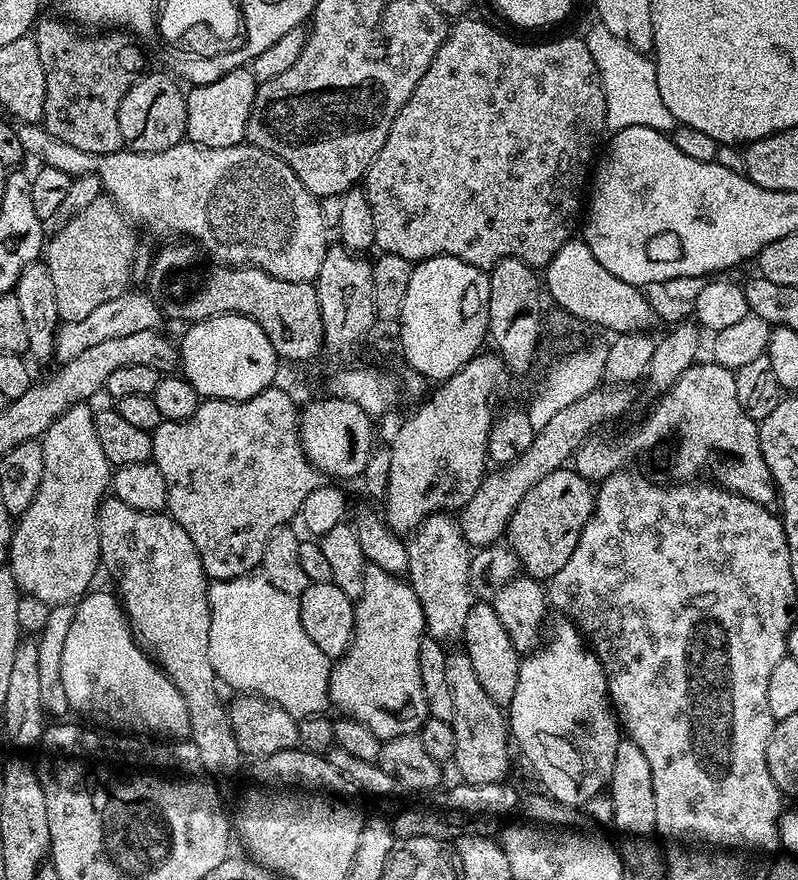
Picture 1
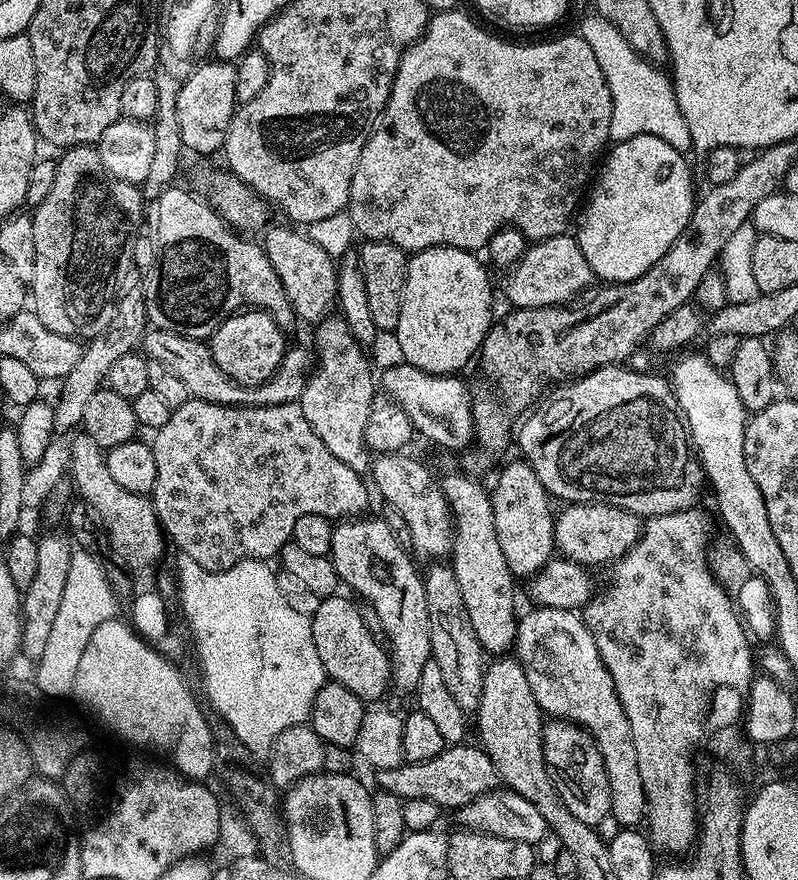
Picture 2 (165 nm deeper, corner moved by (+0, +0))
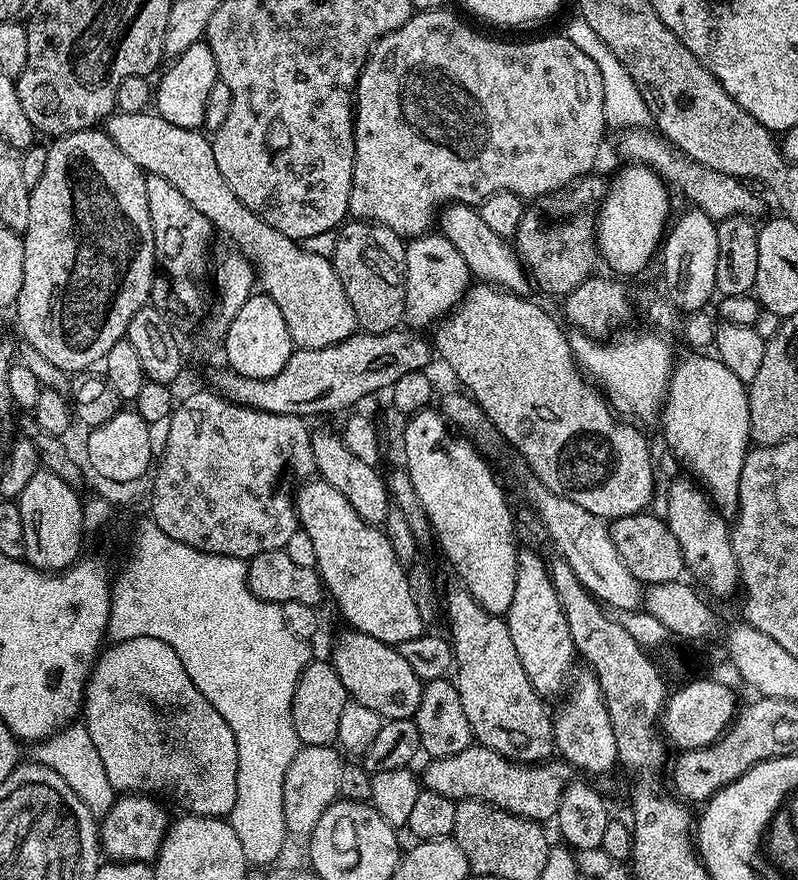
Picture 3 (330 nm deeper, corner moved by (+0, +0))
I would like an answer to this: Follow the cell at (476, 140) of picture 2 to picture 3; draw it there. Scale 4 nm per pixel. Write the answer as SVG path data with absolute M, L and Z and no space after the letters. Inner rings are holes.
M439 8L433 12L416 12L402 26L398 26L398 30L388 32L381 40L377 40L372 46L371 52L368 53L368 60L364 64L364 69L360 71L360 77L356 83L356 91L354 93L354 146L356 153L354 154L354 174L352 175L352 185L350 186L350 202L348 203L349 213L355 219L367 220L370 224L381 224L390 230L394 230L394 234L398 234L402 238L415 238L425 235L429 231L428 228L437 223L438 213L445 206L450 204L471 204L478 206L490 194L495 192L513 192L524 197L525 201L531 202L537 200L539 196L548 196L552 192L557 192L560 188L565 188L567 184L573 180L578 180L582 176L587 176L593 171L592 168L596 164L596 159L600 156L600 143L604 140L604 124L606 128L606 101L602 94L602 74L598 74L598 66L594 66L594 58L590 58L590 54L582 54L582 50L578 50L578 46L574 46L574 42L568 40L567 35L560 36L544 36L541 40L528 40L525 44L503 44L500 40L491 40L488 36L483 36L480 32L475 32L472 28L467 28L454 13L448 12L444 8Z

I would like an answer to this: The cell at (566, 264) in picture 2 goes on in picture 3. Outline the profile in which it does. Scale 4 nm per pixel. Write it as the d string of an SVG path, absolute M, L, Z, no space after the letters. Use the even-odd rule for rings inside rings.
M450 204L439 213L439 235L446 237L462 254L469 273L477 281L502 288L506 292L517 294L527 293L530 288L530 277L525 269L523 260L516 255L515 247L505 242L501 236L494 234L486 222L482 222L479 211L471 204Z

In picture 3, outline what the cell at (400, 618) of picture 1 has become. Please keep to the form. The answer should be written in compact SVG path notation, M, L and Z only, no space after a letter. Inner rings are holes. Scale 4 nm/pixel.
M319 478L309 479L301 483L294 492L294 503L296 506L296 518L303 535L310 538L314 546L315 569L320 574L327 595L332 596L334 603L340 607L340 612L349 620L351 627L357 632L365 632L371 636L381 638L407 638L421 636L426 632L426 625L422 622L422 614L418 614L418 606L414 606L414 598L410 594L410 582L405 565L400 565L396 557L396 548L388 541L388 536L383 527L368 524L342 498L334 486Z

